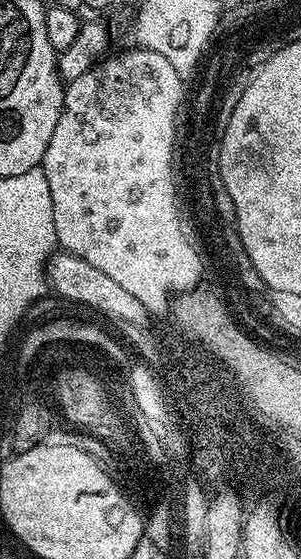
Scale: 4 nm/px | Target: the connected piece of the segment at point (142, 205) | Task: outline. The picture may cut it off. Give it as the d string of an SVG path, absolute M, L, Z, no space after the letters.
M132 47L132 51L120 55L108 54L66 84L61 117L57 129L53 129L49 149L45 149L41 168L49 181L58 246L113 277L137 301L153 305L153 310L165 314L169 309L161 299L170 300L183 285L195 283L195 275L199 275L195 251L179 235L175 207L171 207L171 178L167 175L171 124L180 118L185 79L161 53L153 53L148 47Z

